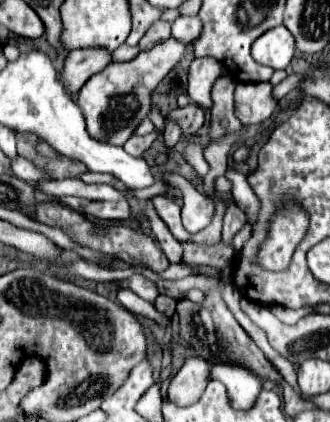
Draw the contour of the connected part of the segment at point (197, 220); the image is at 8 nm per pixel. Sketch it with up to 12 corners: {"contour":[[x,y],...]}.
{"contour":[[174,171],[164,181],[184,193],[182,225],[198,233],[214,217],[214,201]]}

